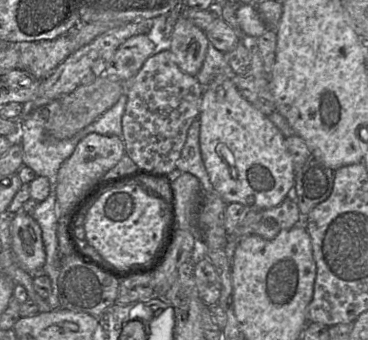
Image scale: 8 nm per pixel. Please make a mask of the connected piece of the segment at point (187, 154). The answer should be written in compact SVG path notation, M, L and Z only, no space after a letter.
M199 116L190 125L185 144L182 148L179 159L176 162L176 169L188 172L196 176L202 186L202 193L214 192L213 185L206 171L199 144L200 120Z

